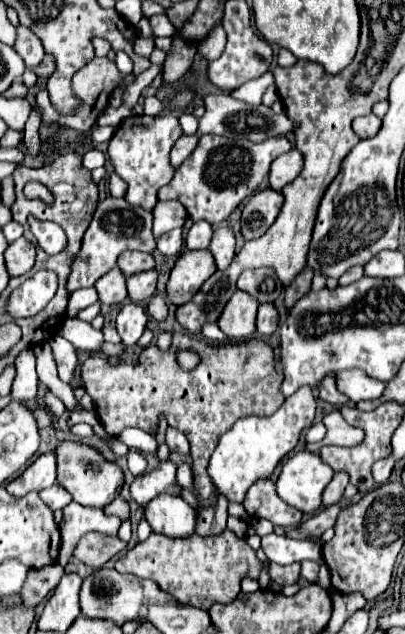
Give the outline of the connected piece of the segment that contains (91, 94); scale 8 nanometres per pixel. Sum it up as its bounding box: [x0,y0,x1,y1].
[36,57,136,131]

